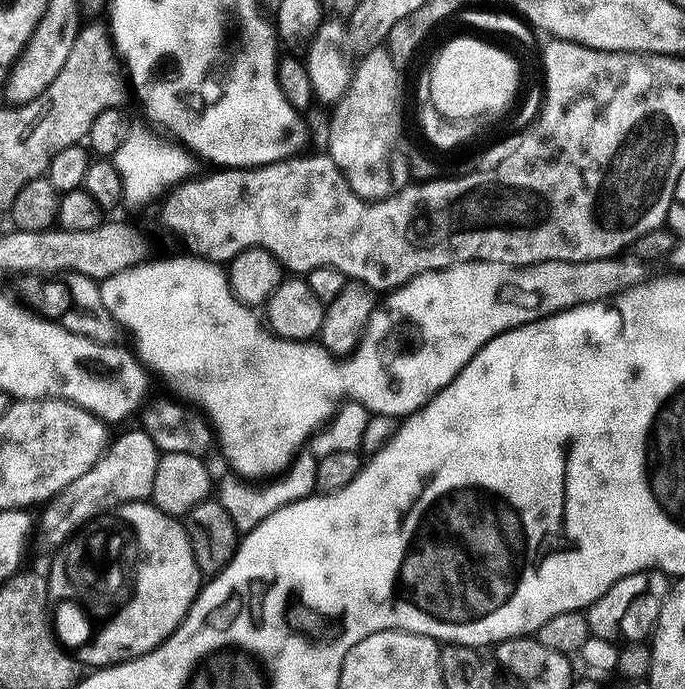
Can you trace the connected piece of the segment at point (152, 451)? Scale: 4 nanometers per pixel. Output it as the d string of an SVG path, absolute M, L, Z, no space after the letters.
M143 430L128 432L111 441L100 460L66 486L43 505L40 516L40 536L48 544L63 545L70 534L77 531L79 524L87 522L91 516L104 512L107 508L119 509L133 502L144 502L152 495L154 470L158 468L161 453L154 441Z

